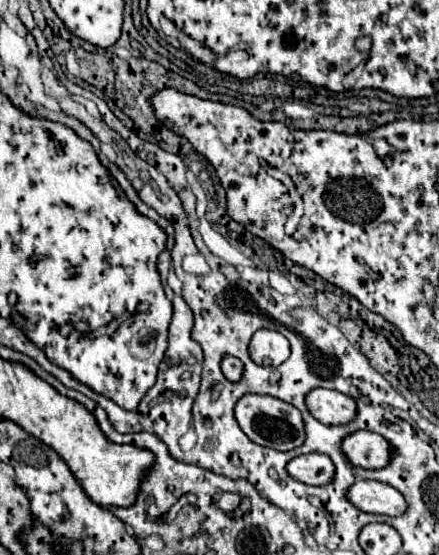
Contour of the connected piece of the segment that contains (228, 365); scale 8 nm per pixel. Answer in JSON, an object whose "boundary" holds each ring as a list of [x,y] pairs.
{"boundary":[[[225,357],[221,361],[221,371],[231,383],[237,383],[243,377],[243,363],[237,357]]]}

